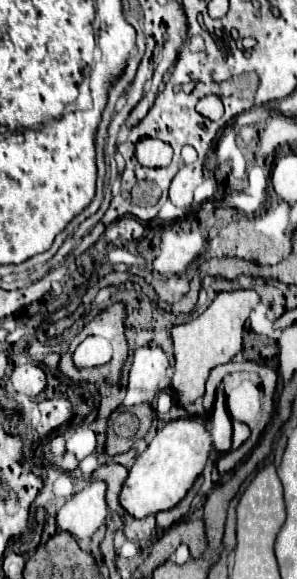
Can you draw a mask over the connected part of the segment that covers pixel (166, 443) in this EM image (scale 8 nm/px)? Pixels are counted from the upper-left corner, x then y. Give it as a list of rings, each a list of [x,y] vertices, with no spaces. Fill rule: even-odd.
[[[223,387],[217,390],[216,405],[208,419],[204,417],[184,417],[166,423],[158,429],[156,437],[150,441],[144,453],[140,453],[124,481],[120,491],[120,505],[136,519],[156,515],[160,511],[172,509],[178,501],[184,499],[194,479],[202,473],[208,459],[210,447],[226,453],[232,445],[232,419],[226,409]]]

